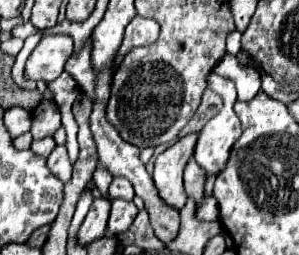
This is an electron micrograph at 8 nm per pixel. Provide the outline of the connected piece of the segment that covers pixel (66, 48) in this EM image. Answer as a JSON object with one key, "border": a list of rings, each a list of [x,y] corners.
{"border":[[[68,34],[44,36],[26,62],[28,78],[44,82],[56,80],[62,74],[64,64],[72,56],[72,52],[74,44]]]}

